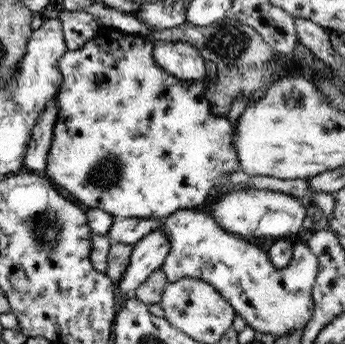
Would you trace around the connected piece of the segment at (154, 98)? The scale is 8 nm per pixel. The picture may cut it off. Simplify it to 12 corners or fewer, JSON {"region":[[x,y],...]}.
{"region":[[100,25],[59,60],[45,174],[115,218],[240,169],[217,65],[181,80]]}

